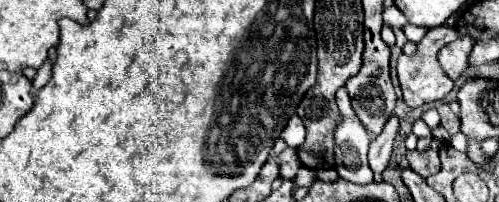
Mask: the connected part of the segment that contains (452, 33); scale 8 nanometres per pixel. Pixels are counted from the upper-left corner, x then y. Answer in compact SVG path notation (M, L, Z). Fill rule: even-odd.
M458 24L455 28L437 26L437 28L431 28L423 36L423 40L417 44L417 52L413 56L405 56L405 54L399 56L399 62L397 62L397 78L399 78L399 84L401 84L401 90L403 90L403 102L409 108L417 108L417 106L423 106L423 104L441 100L441 98L445 98L451 92L453 80L439 66L437 52L443 48L443 44L453 42L459 36L467 35L475 37L477 33L479 35L479 30L473 27L472 24Z

